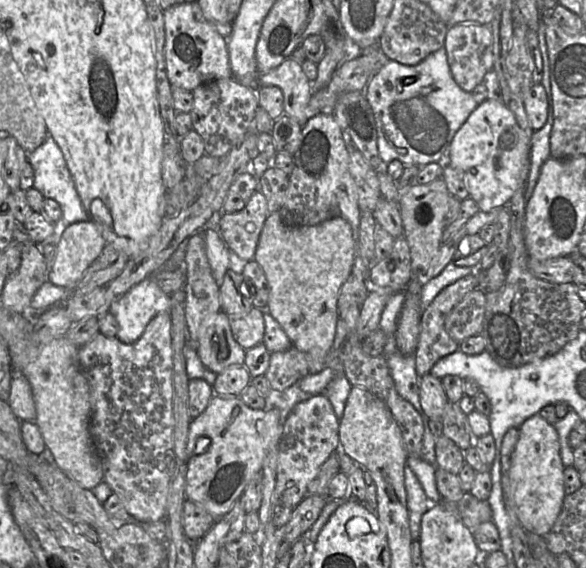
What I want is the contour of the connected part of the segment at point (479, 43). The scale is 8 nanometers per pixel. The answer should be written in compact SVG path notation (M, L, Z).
M458 23L449 27L445 37L448 64L455 82L464 91L471 92L483 81L484 75L493 69L493 36L490 25L479 23Z

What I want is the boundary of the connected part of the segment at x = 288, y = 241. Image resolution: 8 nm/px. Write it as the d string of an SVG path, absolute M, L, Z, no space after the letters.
M279 211L269 213L261 230L253 260L259 264L269 284L266 309L282 327L292 346L311 355L332 356L339 319L339 291L352 271L356 253L357 242L351 226L341 217L334 217L317 225L294 226L286 224Z

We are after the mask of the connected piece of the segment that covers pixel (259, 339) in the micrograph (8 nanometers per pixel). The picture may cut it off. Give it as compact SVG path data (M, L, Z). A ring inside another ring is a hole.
M252 307L240 317L231 317L230 326L234 340L244 350L263 343L265 326L261 309Z

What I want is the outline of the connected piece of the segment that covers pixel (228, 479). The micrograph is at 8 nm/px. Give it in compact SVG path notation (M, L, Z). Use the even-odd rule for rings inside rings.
M213 394L205 410L191 419L188 429L186 452L188 455L185 496L186 499L203 506L215 519L223 517L232 508L234 502L252 478L261 472L262 464L269 450L276 448L283 431L280 411L277 408L265 411L251 409L239 397L234 395ZM206 437L210 445L204 453L197 454L196 442Z

